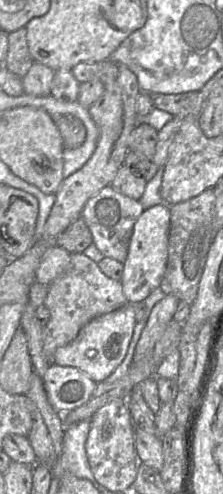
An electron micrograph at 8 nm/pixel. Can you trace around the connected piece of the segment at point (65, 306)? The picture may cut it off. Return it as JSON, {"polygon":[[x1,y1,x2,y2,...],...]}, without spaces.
{"polygon":[[71,253,70,260,69,270,49,284,44,301,44,305,50,311,50,319,43,329,43,350,50,364,53,364,52,357,55,351,72,342,84,325,128,303,121,281,107,277,98,263,84,253]]}

